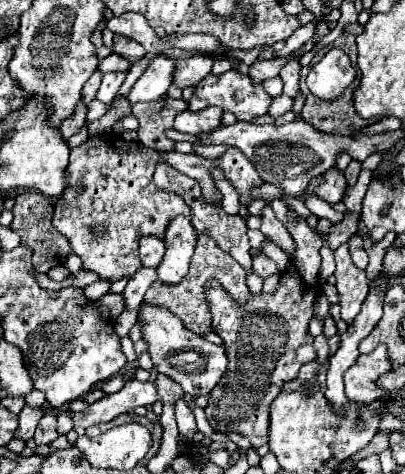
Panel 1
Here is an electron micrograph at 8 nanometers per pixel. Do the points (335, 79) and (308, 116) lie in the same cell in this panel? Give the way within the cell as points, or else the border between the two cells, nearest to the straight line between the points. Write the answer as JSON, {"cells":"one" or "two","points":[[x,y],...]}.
{"cells":"two","points":[[311,94],[326,101],[335,100],[358,76]]}

